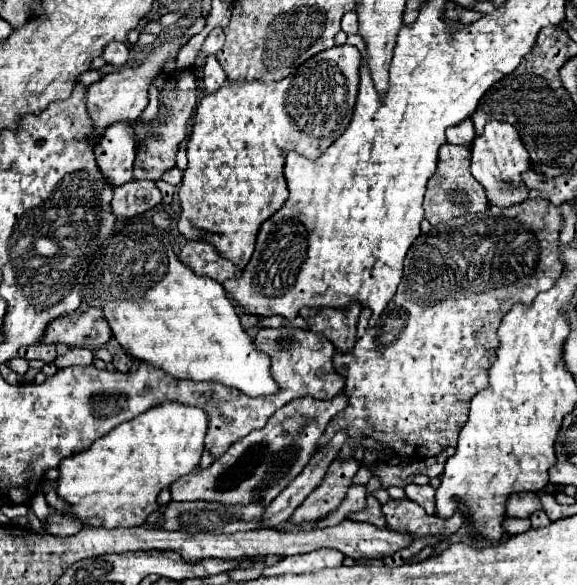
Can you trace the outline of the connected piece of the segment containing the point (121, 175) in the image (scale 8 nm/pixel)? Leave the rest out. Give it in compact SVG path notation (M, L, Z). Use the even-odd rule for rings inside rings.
M115 123L109 127L95 145L95 151L97 167L113 187L129 183L135 161L133 123Z

